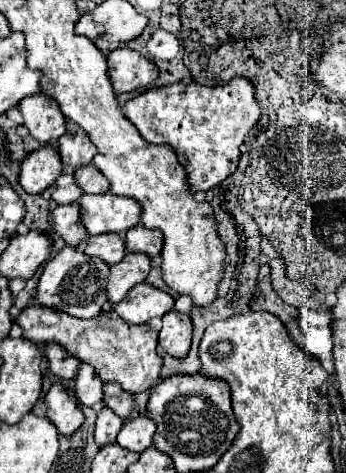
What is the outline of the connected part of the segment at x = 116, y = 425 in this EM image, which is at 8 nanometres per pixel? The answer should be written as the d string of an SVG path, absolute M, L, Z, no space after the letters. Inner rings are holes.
M102 408L98 412L98 420L96 420L96 444L102 448L106 444L116 442L116 436L120 432L120 428L124 426L124 420L118 418L116 414L112 414L108 408Z

